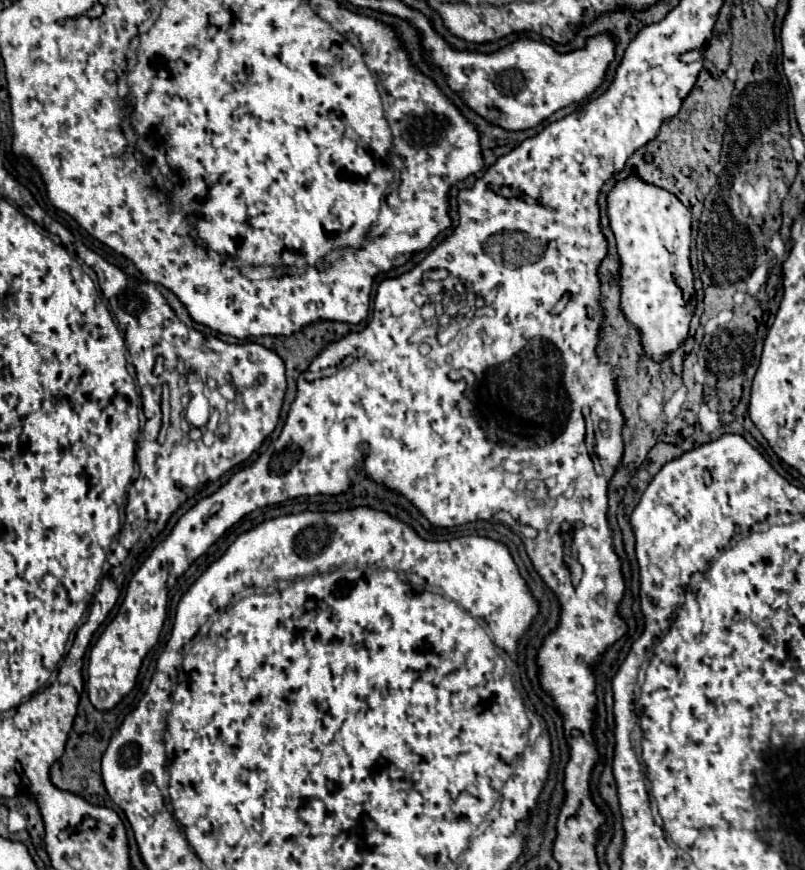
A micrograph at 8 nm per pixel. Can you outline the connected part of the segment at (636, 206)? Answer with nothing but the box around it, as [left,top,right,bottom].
[608,177,696,361]

